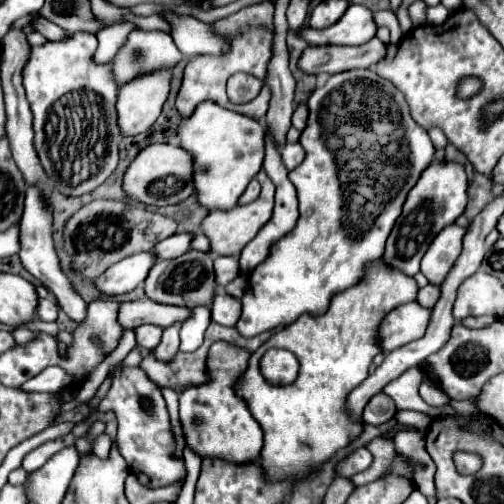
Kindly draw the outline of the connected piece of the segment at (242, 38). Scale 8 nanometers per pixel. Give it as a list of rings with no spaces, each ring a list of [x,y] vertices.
[[[263,1],[257,5],[245,7],[225,19],[219,19],[219,21],[215,21],[215,29],[217,29],[217,33],[225,33],[231,37],[229,53],[223,57],[207,57],[207,55],[193,57],[185,67],[185,77],[183,77],[183,85],[177,95],[175,107],[179,109],[181,117],[189,117],[195,111],[195,105],[199,105],[199,101],[215,99],[215,103],[219,103],[227,109],[239,111],[255,121],[263,121],[269,99],[271,99],[271,91],[267,87],[263,87],[261,93],[253,101],[235,105],[229,101],[229,97],[225,93],[225,85],[233,73],[249,73],[257,79],[265,77],[265,67],[267,67],[267,61],[271,59],[271,41],[273,41],[273,1]]]

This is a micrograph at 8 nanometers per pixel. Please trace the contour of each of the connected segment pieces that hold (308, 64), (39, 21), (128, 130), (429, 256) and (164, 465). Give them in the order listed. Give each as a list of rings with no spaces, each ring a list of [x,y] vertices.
[[[373,37],[359,47],[307,47],[299,57],[299,69],[307,75],[343,73],[349,69],[367,69],[385,55],[385,45]]]
[[[35,17],[31,23],[29,23],[35,31],[39,31],[45,39],[63,39],[67,33],[61,31],[59,27],[55,27],[51,21],[43,19],[43,17]]]
[[[151,73],[137,77],[119,89],[117,125],[123,137],[147,131],[161,115],[161,107],[169,93],[169,73]]]
[[[447,225],[429,245],[421,261],[421,273],[429,279],[431,285],[439,285],[439,281],[443,281],[443,275],[447,275],[447,269],[451,269],[455,263],[455,257],[459,257],[463,233],[463,227]]]
[[[117,365],[111,367],[113,385],[109,395],[99,403],[98,411],[113,411],[119,421],[117,445],[121,455],[125,457],[129,471],[149,489],[167,487],[179,481],[185,481],[187,469],[183,459],[175,457],[175,437],[171,433],[171,419],[165,405],[165,399],[159,387],[141,371],[141,367],[121,369]]]

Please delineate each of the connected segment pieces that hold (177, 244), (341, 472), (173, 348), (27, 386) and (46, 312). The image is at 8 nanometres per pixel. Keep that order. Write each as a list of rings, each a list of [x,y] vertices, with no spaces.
[[[181,233],[181,235],[171,235],[163,241],[159,241],[151,251],[155,253],[157,259],[175,259],[179,255],[183,255],[189,249],[191,243],[191,233]]]
[[[365,447],[355,449],[335,465],[335,473],[337,473],[337,477],[351,477],[359,471],[365,471],[371,465],[371,461],[373,461],[373,455]]]
[[[179,321],[175,325],[163,329],[161,343],[159,343],[157,349],[153,349],[153,353],[159,359],[165,359],[167,361],[167,357],[173,357],[177,353],[177,349],[179,349],[179,329],[181,329],[181,323]]]
[[[45,369],[39,373],[39,377],[33,377],[31,381],[23,383],[19,389],[25,393],[61,393],[67,387],[67,375],[63,369]]]
[[[39,299],[35,315],[41,321],[55,321],[57,319],[57,305],[55,305],[55,301],[51,301],[51,299]]]

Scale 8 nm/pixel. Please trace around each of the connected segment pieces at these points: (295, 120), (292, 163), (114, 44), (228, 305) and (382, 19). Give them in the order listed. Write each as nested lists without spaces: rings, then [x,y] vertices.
[[[300,104],[294,111],[291,119],[292,126],[303,131],[306,127],[306,122],[308,118],[308,108],[306,104]]]
[[[287,143],[281,149],[281,157],[283,157],[283,163],[287,169],[295,169],[305,159],[305,151],[299,143]]]
[[[119,23],[119,25],[113,25],[113,27],[105,27],[103,33],[97,33],[99,47],[93,55],[93,61],[95,63],[111,61],[111,57],[115,55],[115,49],[119,49],[119,45],[123,45],[123,41],[125,41],[125,37],[131,29],[135,29],[135,25]]]
[[[219,293],[213,297],[213,305],[211,305],[211,319],[219,325],[227,325],[233,327],[241,317],[241,301],[227,295],[227,293]]]
[[[375,11],[373,13],[375,17],[373,17],[373,21],[375,21],[375,25],[377,27],[389,27],[389,31],[393,33],[393,39],[401,39],[403,37],[403,33],[401,33],[401,29],[399,29],[399,23],[397,23],[397,17],[391,13],[391,11]]]

